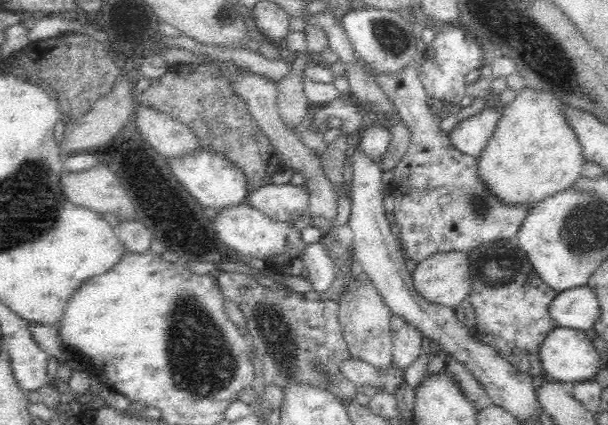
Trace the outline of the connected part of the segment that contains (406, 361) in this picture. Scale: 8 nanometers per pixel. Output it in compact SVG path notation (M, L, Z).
M395 314L390 321L392 363L406 370L421 353L423 334L417 326Z

